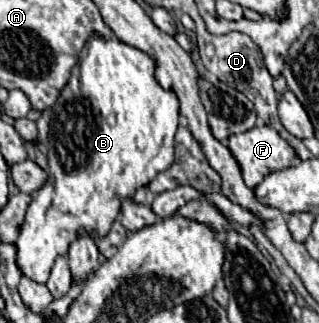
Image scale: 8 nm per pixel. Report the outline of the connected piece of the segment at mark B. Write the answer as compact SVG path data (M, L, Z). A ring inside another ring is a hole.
M92 37L88 39L88 43L84 45L82 53L80 53L80 61L78 65L72 69L72 77L68 81L68 85L62 89L56 105L52 107L52 123L50 123L50 135L48 135L48 175L50 179L46 181L46 185L42 189L36 191L36 195L32 197L32 203L26 211L26 221L20 229L20 237L16 241L16 249L18 249L18 267L22 269L22 273L38 283L46 283L48 281L48 275L50 275L50 269L56 261L56 257L60 255L66 255L68 253L68 247L72 241L76 241L82 233L96 233L100 237L108 235L114 219L118 217L120 213L120 207L122 207L122 201L124 199L132 199L136 189L140 187L146 187L158 173L166 171L172 161L174 161L174 133L178 129L178 97L172 93L172 91L166 91L158 85L156 77L154 77L154 61L150 59L150 55L146 55L144 51L140 49L134 49L126 43L120 43L118 39L102 39L102 37Z

